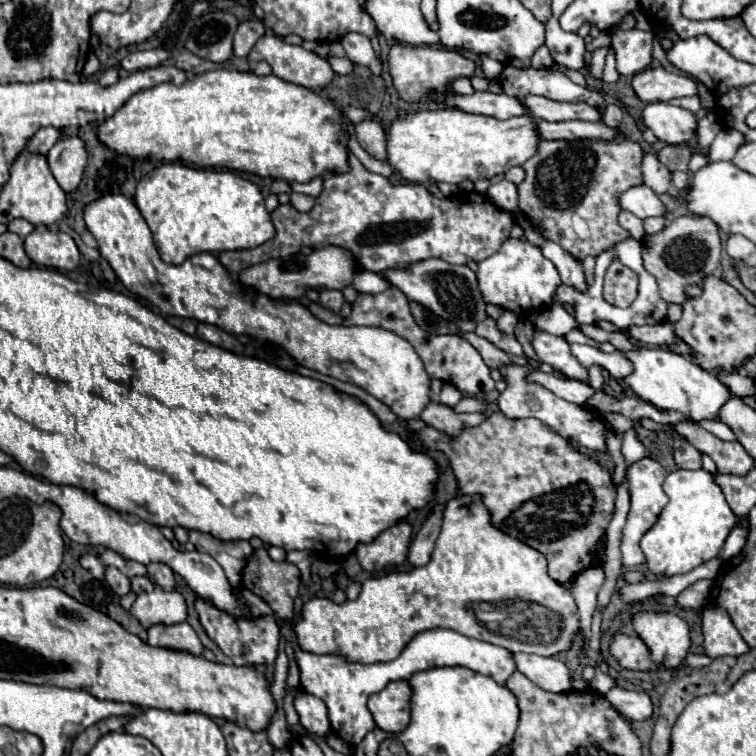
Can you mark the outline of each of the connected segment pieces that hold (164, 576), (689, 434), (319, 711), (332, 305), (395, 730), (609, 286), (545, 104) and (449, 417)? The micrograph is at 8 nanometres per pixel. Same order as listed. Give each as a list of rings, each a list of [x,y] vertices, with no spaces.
[[[147,564],[147,576],[159,584],[165,590],[173,590],[175,588],[175,576],[173,570],[167,564]]]
[[[689,422],[677,424],[675,430],[683,434],[701,454],[709,454],[717,464],[719,474],[745,476],[755,466],[755,460],[737,442],[723,442],[713,434],[705,432],[703,428],[699,428],[697,424],[689,424]]]
[[[299,692],[295,698],[295,710],[299,714],[301,724],[317,734],[317,736],[329,736],[331,734],[331,724],[327,718],[327,706],[323,700],[309,692]]]
[[[321,290],[319,296],[321,296],[321,298],[319,298],[319,304],[321,304],[323,308],[331,310],[333,314],[339,314],[341,304],[345,302],[345,300],[343,300],[343,294],[341,294],[339,290]]]
[[[405,680],[389,682],[381,692],[371,694],[367,708],[373,714],[375,724],[391,734],[399,734],[407,728],[411,718],[411,690]]]
[[[615,260],[604,277],[603,298],[611,306],[627,308],[637,298],[637,274]]]
[[[527,94],[523,100],[523,106],[529,110],[531,116],[535,116],[537,120],[547,120],[547,122],[559,122],[559,120],[589,120],[589,122],[597,122],[601,120],[601,114],[597,108],[577,102],[555,102],[543,96],[533,96]]]
[[[429,402],[427,408],[419,416],[427,426],[433,426],[447,436],[455,438],[459,436],[465,428],[477,426],[485,420],[483,414],[455,414],[449,406],[443,406],[439,402]]]

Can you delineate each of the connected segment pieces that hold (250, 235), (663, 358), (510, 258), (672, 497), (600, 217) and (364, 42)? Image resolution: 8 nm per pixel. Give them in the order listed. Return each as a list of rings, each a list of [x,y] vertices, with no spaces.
[[[161,164],[137,184],[135,204],[153,232],[159,256],[169,264],[181,264],[199,252],[255,248],[275,236],[259,188],[231,170]]]
[[[639,346],[635,350],[623,352],[627,360],[633,362],[633,372],[623,378],[623,382],[641,398],[651,402],[661,410],[677,410],[693,420],[717,420],[717,412],[725,400],[729,400],[729,388],[721,384],[709,370],[697,366],[691,358],[681,356],[669,348],[649,348]]]
[[[517,238],[505,240],[499,252],[479,262],[477,282],[485,304],[499,304],[501,308],[511,310],[519,316],[529,314],[531,308],[539,310],[551,304],[561,284],[559,272],[555,270],[553,262],[541,256],[541,250],[537,246],[531,246],[529,242],[517,240]]]
[[[703,468],[671,472],[663,490],[669,502],[659,514],[657,524],[641,538],[641,548],[653,574],[685,574],[719,556],[725,538],[737,526],[737,516],[729,508],[715,476]]]
[[[621,136],[621,144],[593,144],[593,140],[543,140],[539,142],[539,152],[523,164],[527,178],[521,186],[517,186],[519,210],[527,220],[543,230],[545,238],[551,238],[553,242],[563,246],[577,260],[583,260],[585,256],[599,256],[601,252],[629,238],[629,232],[625,232],[617,224],[617,214],[621,210],[619,194],[629,190],[631,186],[643,184],[641,160],[641,146],[625,136]]]
[[[347,34],[341,38],[341,44],[345,48],[345,54],[347,58],[353,62],[353,64],[361,64],[361,66],[367,66],[373,74],[381,74],[381,62],[371,46],[371,40],[363,34]]]

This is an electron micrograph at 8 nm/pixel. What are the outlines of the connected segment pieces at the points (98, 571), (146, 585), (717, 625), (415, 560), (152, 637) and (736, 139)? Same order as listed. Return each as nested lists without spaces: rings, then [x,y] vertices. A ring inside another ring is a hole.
[[[83,554],[83,556],[79,558],[79,562],[81,562],[81,566],[83,566],[85,570],[89,570],[97,580],[101,580],[101,578],[103,578],[105,566],[99,562],[99,558],[97,558],[97,556],[93,556],[93,554]]]
[[[133,576],[131,578],[131,590],[133,592],[149,592],[153,590],[153,582],[147,578],[147,576]]]
[[[707,604],[702,611],[702,634],[705,656],[741,656],[749,652],[749,646],[733,626],[729,614],[721,606]]]
[[[437,504],[433,506],[431,514],[425,518],[421,530],[417,532],[417,536],[409,546],[409,562],[413,566],[425,566],[429,562],[429,556],[435,548],[435,540],[441,530],[441,518],[443,518],[443,506]]]
[[[155,624],[147,630],[149,638],[147,642],[151,646],[163,646],[163,648],[171,648],[171,650],[187,650],[191,654],[201,654],[203,652],[203,644],[197,638],[195,630],[187,624],[173,624],[173,626],[165,626],[165,624]]]
[[[723,128],[709,148],[709,160],[711,162],[733,160],[739,146],[743,146],[743,144],[745,144],[745,136],[741,132],[731,130],[731,128]]]

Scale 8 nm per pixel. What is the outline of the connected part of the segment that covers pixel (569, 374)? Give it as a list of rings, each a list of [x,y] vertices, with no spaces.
[[[535,330],[531,344],[533,344],[535,354],[539,356],[539,360],[549,364],[557,372],[561,372],[565,378],[569,378],[569,380],[583,380],[583,382],[589,380],[587,368],[583,368],[577,362],[577,358],[571,354],[569,344],[567,344],[565,338],[553,336],[553,334],[547,334],[547,332],[541,332],[541,330]]]

